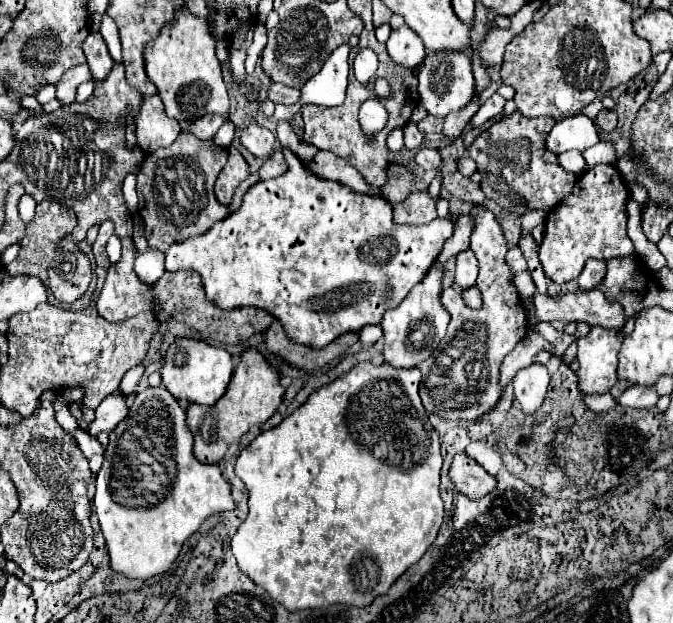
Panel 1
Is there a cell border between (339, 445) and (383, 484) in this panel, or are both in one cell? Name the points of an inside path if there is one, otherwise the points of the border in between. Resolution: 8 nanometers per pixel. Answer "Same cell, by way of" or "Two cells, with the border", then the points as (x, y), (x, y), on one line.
Same cell, by way of (351, 457)

